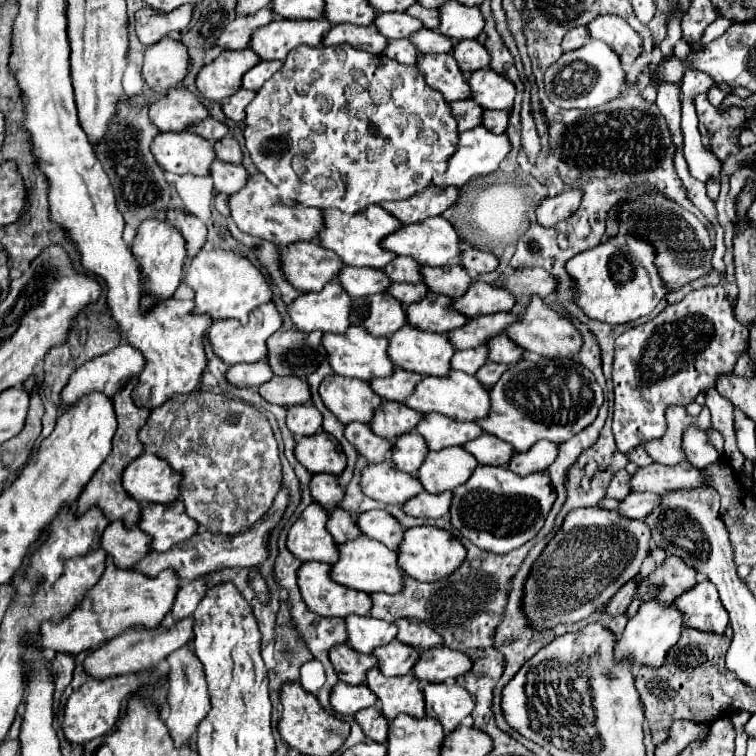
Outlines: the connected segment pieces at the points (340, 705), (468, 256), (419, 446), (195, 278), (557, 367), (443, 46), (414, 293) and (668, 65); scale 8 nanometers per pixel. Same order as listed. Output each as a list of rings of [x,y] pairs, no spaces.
[[[337,683],[331,691],[331,705],[341,715],[355,715],[361,709],[377,705],[377,697],[367,685]]]
[[[465,245],[463,247],[463,255],[461,255],[461,265],[467,269],[467,271],[473,271],[477,275],[481,273],[491,273],[499,267],[499,257],[493,255],[493,253],[487,253],[487,251],[481,251],[477,247],[471,247],[471,245]]]
[[[413,431],[409,435],[401,435],[395,441],[393,461],[401,471],[405,471],[409,475],[415,475],[419,471],[419,467],[423,465],[427,453],[429,453],[427,443],[423,443],[423,437]]]
[[[225,249],[201,251],[195,259],[191,259],[185,283],[195,291],[195,311],[209,313],[211,319],[233,317],[243,325],[253,309],[273,299],[273,291],[261,269],[255,267],[247,257]]]
[[[545,357],[539,361],[519,361],[501,375],[495,387],[491,387],[491,415],[479,421],[485,433],[475,439],[475,443],[465,443],[463,447],[471,451],[481,465],[507,465],[513,457],[513,449],[529,451],[541,439],[555,443],[571,439],[571,435],[577,435],[595,421],[601,405],[603,391],[593,373],[581,363]]]
[[[433,29],[417,31],[409,39],[411,39],[411,43],[415,43],[415,47],[419,47],[419,53],[451,53],[451,49],[455,45],[453,39],[445,37],[439,31],[433,31]]]
[[[393,283],[391,291],[389,291],[389,295],[393,295],[395,299],[399,299],[403,305],[417,303],[427,293],[429,293],[429,289],[427,289],[425,283],[417,283],[417,285],[411,285],[411,283]]]
[[[671,57],[667,61],[661,61],[655,69],[655,79],[657,81],[681,81],[683,79],[683,71],[685,71],[685,65],[677,59],[677,57]]]

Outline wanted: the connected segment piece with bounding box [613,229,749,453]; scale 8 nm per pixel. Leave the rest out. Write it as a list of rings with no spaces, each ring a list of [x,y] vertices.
[[[717,229],[713,269],[721,273],[721,285],[695,289],[683,301],[663,309],[655,319],[619,335],[613,363],[613,435],[619,451],[629,453],[651,439],[663,437],[667,431],[667,407],[693,403],[701,391],[715,387],[719,375],[733,371],[739,355],[749,351],[749,331],[737,321],[723,287],[723,251],[723,231]]]

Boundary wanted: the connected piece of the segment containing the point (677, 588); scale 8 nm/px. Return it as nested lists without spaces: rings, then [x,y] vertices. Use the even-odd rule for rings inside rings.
[[[669,555],[667,561],[645,577],[637,593],[645,599],[659,599],[661,603],[675,601],[679,595],[697,585],[697,571],[677,555]]]

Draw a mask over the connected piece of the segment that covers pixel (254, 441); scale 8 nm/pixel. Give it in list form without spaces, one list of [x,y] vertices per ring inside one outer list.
[[[217,393],[179,395],[151,411],[141,441],[181,471],[181,495],[187,515],[211,533],[243,533],[273,505],[281,489],[277,441],[267,417],[255,407]]]

